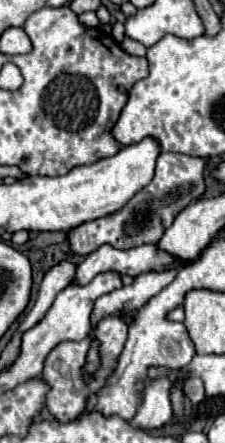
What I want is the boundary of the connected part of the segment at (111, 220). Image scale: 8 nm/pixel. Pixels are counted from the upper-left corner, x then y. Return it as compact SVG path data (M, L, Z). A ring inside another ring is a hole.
M161 152L157 158L155 178L137 192L119 212L109 214L105 218L97 218L93 222L85 222L69 232L71 252L75 254L91 254L103 244L111 246L139 246L141 242L153 242L153 238L161 238L165 226L173 222L173 218L189 206L195 198L205 192L203 170L207 166L207 158L193 158L187 154Z

